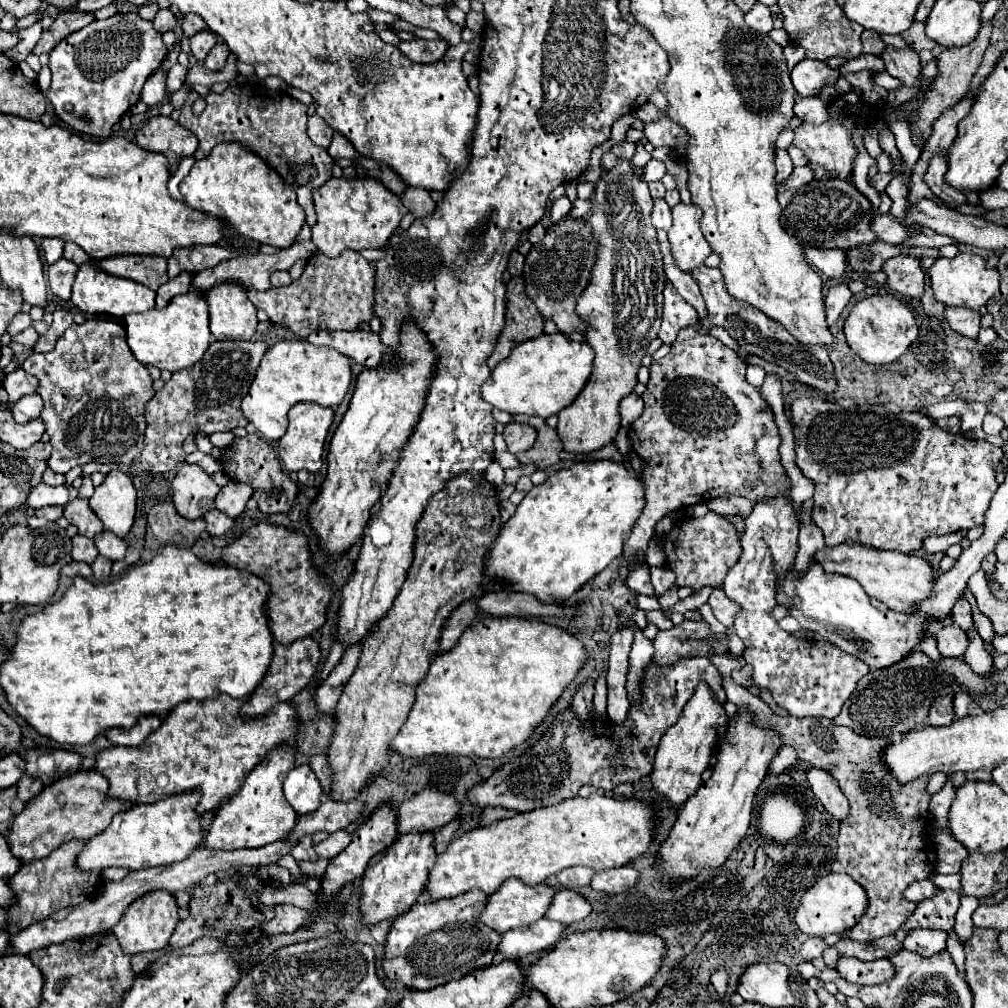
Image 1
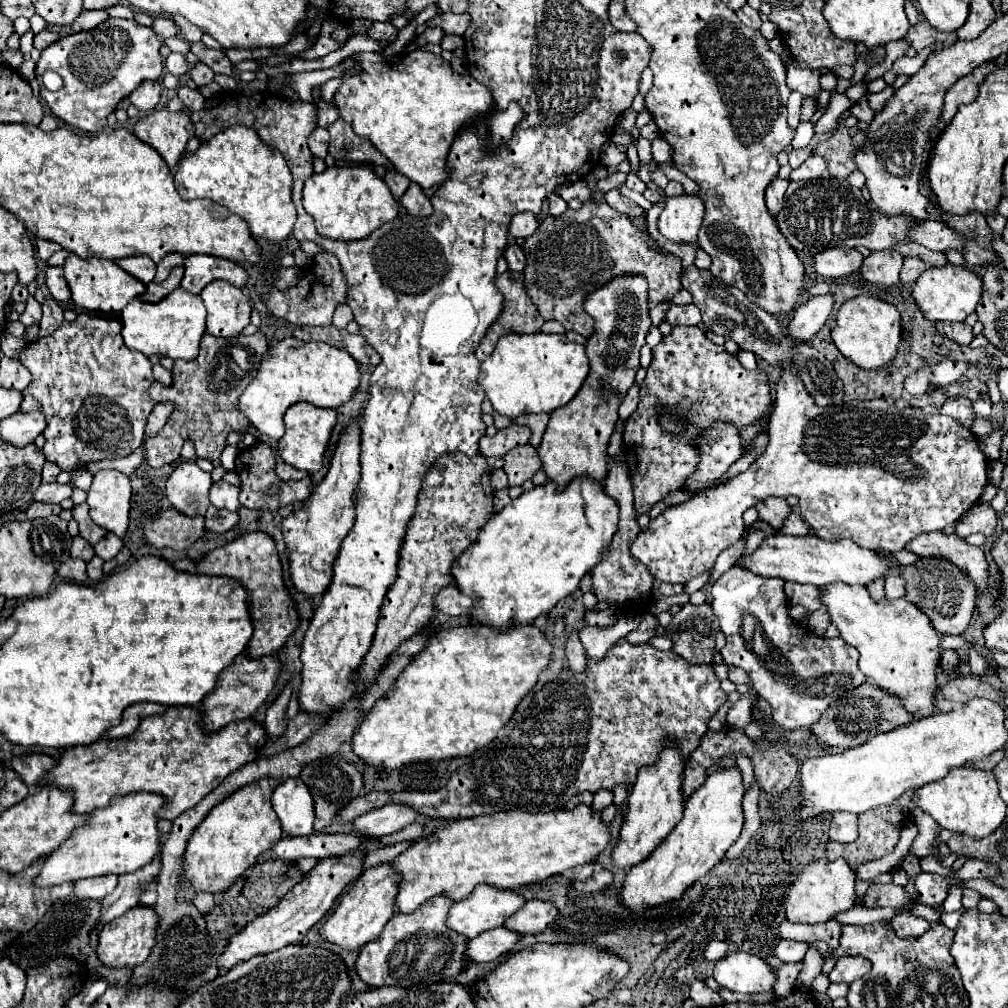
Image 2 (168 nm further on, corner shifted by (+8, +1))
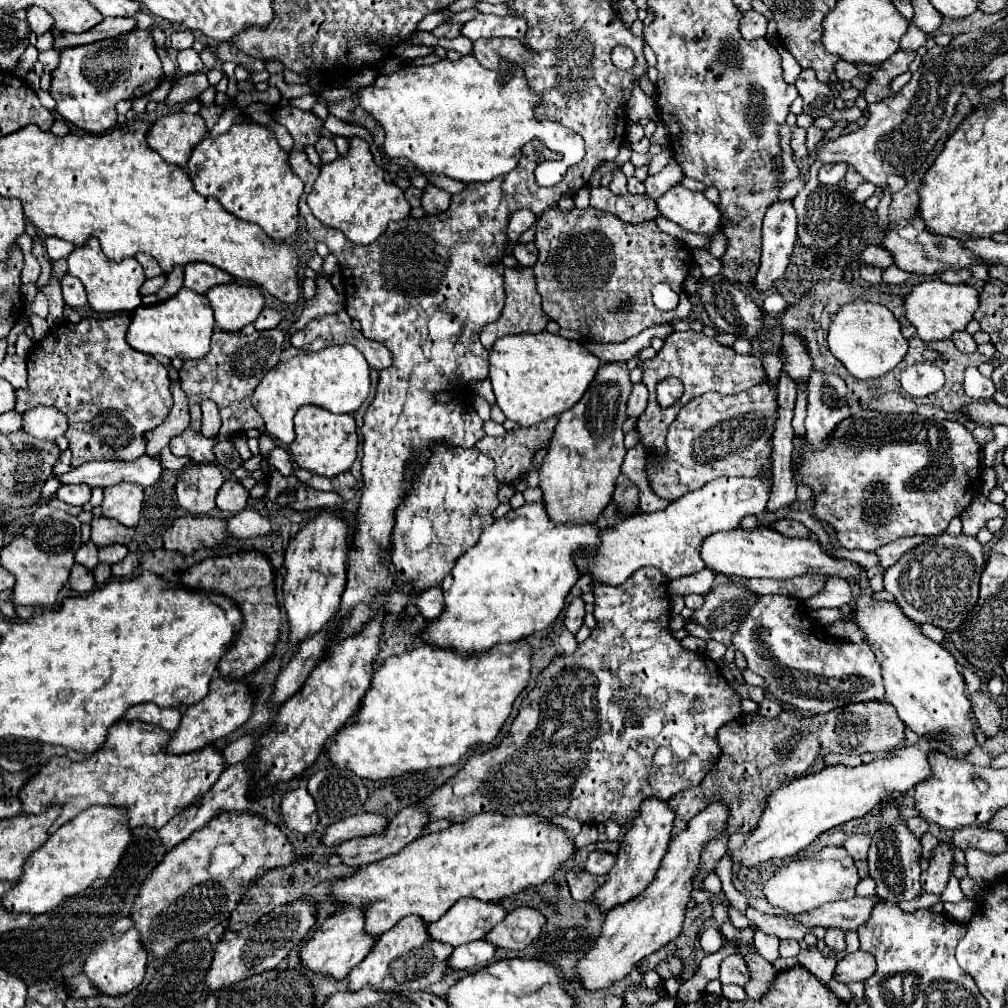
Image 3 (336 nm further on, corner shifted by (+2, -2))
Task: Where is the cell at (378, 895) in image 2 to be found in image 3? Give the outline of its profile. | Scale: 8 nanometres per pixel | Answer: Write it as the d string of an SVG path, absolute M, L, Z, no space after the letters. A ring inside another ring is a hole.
M343 907L335 915L327 917L325 923L313 933L313 937L301 949L301 959L303 959L303 965L311 971L327 973L327 975L333 975L335 979L345 979L347 973L369 955L375 941L377 937L367 933L365 929L363 907Z

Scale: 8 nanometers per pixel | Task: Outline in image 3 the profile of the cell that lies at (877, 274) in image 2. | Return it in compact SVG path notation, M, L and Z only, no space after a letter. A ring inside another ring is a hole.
M861 265L861 277L863 277L867 283L879 285L879 283L883 283L883 269L871 267L871 265Z

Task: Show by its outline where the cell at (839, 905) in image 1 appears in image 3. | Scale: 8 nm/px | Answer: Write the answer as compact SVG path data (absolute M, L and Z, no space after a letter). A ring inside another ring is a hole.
M825 847L809 857L797 859L789 863L787 867L779 869L767 883L765 883L765 899L791 913L807 913L823 903L839 901L839 899L851 899L855 897L855 887L859 883L857 869L853 865L853 859L847 855L843 847Z

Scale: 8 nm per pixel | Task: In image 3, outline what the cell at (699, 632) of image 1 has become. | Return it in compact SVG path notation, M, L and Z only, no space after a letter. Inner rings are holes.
M733 581L717 585L705 595L703 607L693 611L691 621L705 627L713 641L729 645L731 633L739 627L739 619L743 619L747 607L751 607L751 599L755 599L755 595Z

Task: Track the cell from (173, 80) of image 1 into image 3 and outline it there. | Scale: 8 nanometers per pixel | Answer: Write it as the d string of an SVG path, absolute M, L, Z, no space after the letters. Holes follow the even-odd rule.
M187 49L187 51L181 51L177 55L177 69L183 75L199 73L199 71L203 71L203 61L201 61L199 53L195 53L193 49Z

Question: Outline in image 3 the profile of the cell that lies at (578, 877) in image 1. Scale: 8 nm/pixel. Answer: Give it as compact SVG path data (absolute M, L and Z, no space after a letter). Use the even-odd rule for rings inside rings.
M593 851L585 861L585 871L591 875L607 875L615 863L615 855L605 851Z

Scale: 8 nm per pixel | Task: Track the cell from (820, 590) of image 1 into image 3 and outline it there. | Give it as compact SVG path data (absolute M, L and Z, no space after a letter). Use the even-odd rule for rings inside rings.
M871 595L855 599L855 625L865 633L865 641L881 665L885 683L885 701L889 701L901 721L917 735L941 735L943 743L957 753L967 753L975 747L973 723L969 719L971 703L965 693L965 683L955 667L955 657L933 639L921 633L919 623L907 619L897 603L875 601Z

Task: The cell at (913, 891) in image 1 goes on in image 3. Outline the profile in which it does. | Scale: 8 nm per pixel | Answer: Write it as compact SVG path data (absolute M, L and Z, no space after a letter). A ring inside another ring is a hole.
M879 895L871 897L853 897L849 901L835 901L819 907L819 911L809 911L805 915L799 915L799 921L807 927L839 927L855 931L861 923L865 923L873 911L873 907L879 903Z

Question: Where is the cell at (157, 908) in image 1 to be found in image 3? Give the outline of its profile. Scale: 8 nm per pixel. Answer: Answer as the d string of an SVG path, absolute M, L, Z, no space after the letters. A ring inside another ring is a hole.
M131 927L121 937L111 935L109 939L97 943L97 947L87 957L87 963L85 963L83 971L101 993L115 997L115 995L129 993L131 989L135 989L143 981L147 959L149 959L149 953L141 943L141 935L135 927Z

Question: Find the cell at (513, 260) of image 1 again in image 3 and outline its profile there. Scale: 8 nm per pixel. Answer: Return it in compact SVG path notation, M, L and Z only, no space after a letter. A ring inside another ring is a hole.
M517 243L513 249L513 255L519 261L519 265L523 265L523 267L533 267L535 259L537 259L537 251L535 251L533 243L525 243L525 245Z

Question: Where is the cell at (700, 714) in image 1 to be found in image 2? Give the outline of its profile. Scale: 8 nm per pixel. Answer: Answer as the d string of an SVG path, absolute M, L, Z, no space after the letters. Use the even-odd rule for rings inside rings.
M665 748L661 752L659 762L641 768L627 800L627 814L623 816L619 842L613 846L611 852L611 860L617 868L629 870L635 864L641 864L641 860L649 858L653 850L659 846L659 842L663 842L663 838L681 820L683 816L681 776L683 776L683 758L681 752L677 752L677 748Z

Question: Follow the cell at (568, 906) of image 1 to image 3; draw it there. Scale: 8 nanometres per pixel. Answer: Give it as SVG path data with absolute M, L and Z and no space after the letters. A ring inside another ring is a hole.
M519 907L513 909L495 929L491 929L485 939L503 949L523 949L539 937L545 923L547 919L537 909Z

